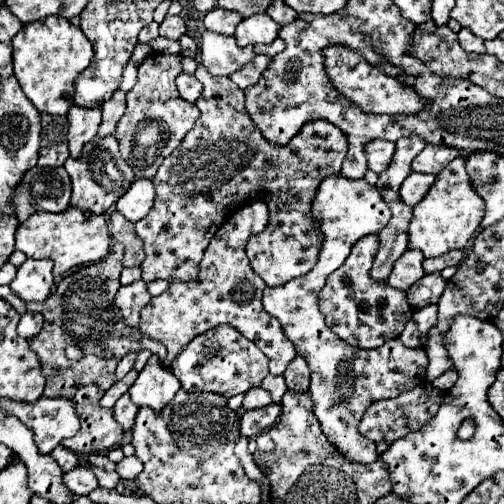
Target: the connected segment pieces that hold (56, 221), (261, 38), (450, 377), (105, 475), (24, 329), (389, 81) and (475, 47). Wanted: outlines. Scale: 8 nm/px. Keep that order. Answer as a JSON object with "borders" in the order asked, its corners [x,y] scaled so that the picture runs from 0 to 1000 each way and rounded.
{"borders":[[[[135,413],[135,421],[71,421],[32,456],[32,496],[56,512],[107,516],[107,544],[123,548],[155,524],[183,524],[202,516],[218,500],[218,460],[210,429],[183,429],[159,413]]],[[[504,28],[484,36],[468,52],[468,87],[492,91],[492,87],[540,87],[552,75],[556,48],[544,44],[532,28]]],[[[893,730],[893,734],[885,734],[877,746],[869,746],[869,750],[857,758],[857,766],[869,770],[869,774],[877,774],[877,778],[889,778],[889,774],[905,762],[905,754],[909,754],[909,738],[905,738],[901,730]]],[[[163,921],[163,925],[179,929],[179,933],[190,940],[194,960],[198,960],[198,964],[206,964],[206,968],[226,968],[226,964],[238,956],[238,944],[230,944],[230,937],[206,937],[206,933],[187,929],[187,925],[179,925],[179,921]]],[[[52,619],[52,623],[44,623],[40,643],[36,643],[36,663],[48,675],[60,675],[63,667],[75,667],[75,659],[83,655],[83,635],[87,631],[75,619]]],[[[663,87],[663,91],[643,95],[639,107],[643,107],[647,147],[651,147],[655,163],[663,167],[663,175],[679,190],[698,198],[726,226],[806,226],[806,230],[813,230],[813,226],[837,222],[841,210],[849,206],[845,198],[837,198],[833,187],[825,187],[825,179],[817,171],[806,171],[802,163],[770,151],[766,143],[754,143],[714,103],[694,99],[690,91]]],[[[917,56],[909,63],[909,79],[913,79],[913,91],[925,99],[925,103],[944,103],[944,107],[960,107],[964,95],[960,95],[960,79],[940,71],[929,56]]]]}

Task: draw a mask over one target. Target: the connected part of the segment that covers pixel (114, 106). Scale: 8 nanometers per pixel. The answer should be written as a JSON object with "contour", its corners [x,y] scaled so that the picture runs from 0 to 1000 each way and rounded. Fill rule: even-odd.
{"contour":[[[226,183],[222,198],[202,206],[202,246],[194,258],[194,274],[210,274],[226,266],[234,238],[250,222],[250,187],[246,183]]]}

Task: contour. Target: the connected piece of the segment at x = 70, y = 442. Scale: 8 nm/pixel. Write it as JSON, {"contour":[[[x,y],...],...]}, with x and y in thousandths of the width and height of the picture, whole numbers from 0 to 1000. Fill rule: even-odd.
{"contour":[[[190,762],[155,770],[143,790],[151,821],[159,825],[163,849],[147,869],[123,873],[123,885],[147,893],[151,901],[194,901],[214,897],[226,881],[238,881],[246,869],[242,845],[226,833],[226,817],[198,806],[206,774]]]}

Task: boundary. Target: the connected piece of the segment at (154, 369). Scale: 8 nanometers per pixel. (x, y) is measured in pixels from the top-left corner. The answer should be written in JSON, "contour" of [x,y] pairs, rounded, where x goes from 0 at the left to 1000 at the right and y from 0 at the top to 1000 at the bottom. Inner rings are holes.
{"contour":[[[302,702],[274,754],[258,770],[258,786],[266,802],[294,806],[313,817],[325,810],[325,802],[333,802],[345,790],[353,770],[353,750],[313,714],[310,702]]]}

